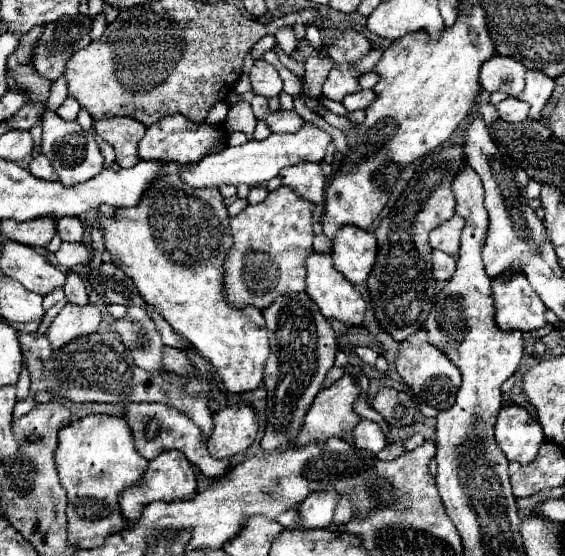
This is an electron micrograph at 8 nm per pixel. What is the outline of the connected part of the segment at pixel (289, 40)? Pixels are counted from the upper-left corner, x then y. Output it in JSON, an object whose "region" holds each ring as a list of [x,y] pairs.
{"region":[[[282,26],[282,28],[276,32],[276,42],[280,44],[280,48],[282,48],[286,54],[292,54],[294,48],[296,48],[294,28],[292,28],[292,26]]]}

